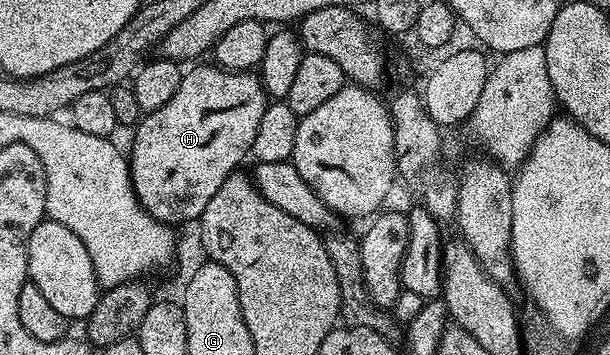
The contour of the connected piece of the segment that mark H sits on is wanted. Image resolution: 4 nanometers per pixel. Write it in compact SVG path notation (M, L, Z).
M211 62L202 64L188 67L181 78L181 86L177 86L177 94L173 94L161 110L146 113L133 132L135 141L131 144L131 152L129 148L131 184L143 209L160 224L178 226L202 217L205 206L209 206L209 198L221 190L221 182L237 171L243 159L248 159L261 114L265 114L269 103L263 82L254 71L228 72Z

